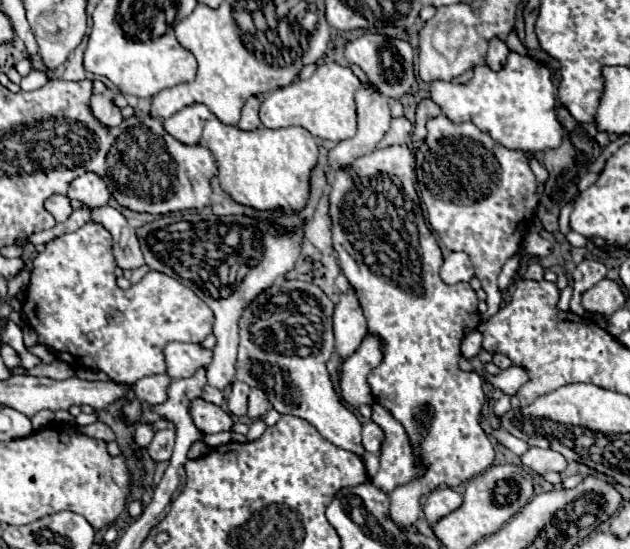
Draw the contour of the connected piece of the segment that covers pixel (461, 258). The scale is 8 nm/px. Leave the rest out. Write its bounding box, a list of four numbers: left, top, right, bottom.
[440,252,474,284]

